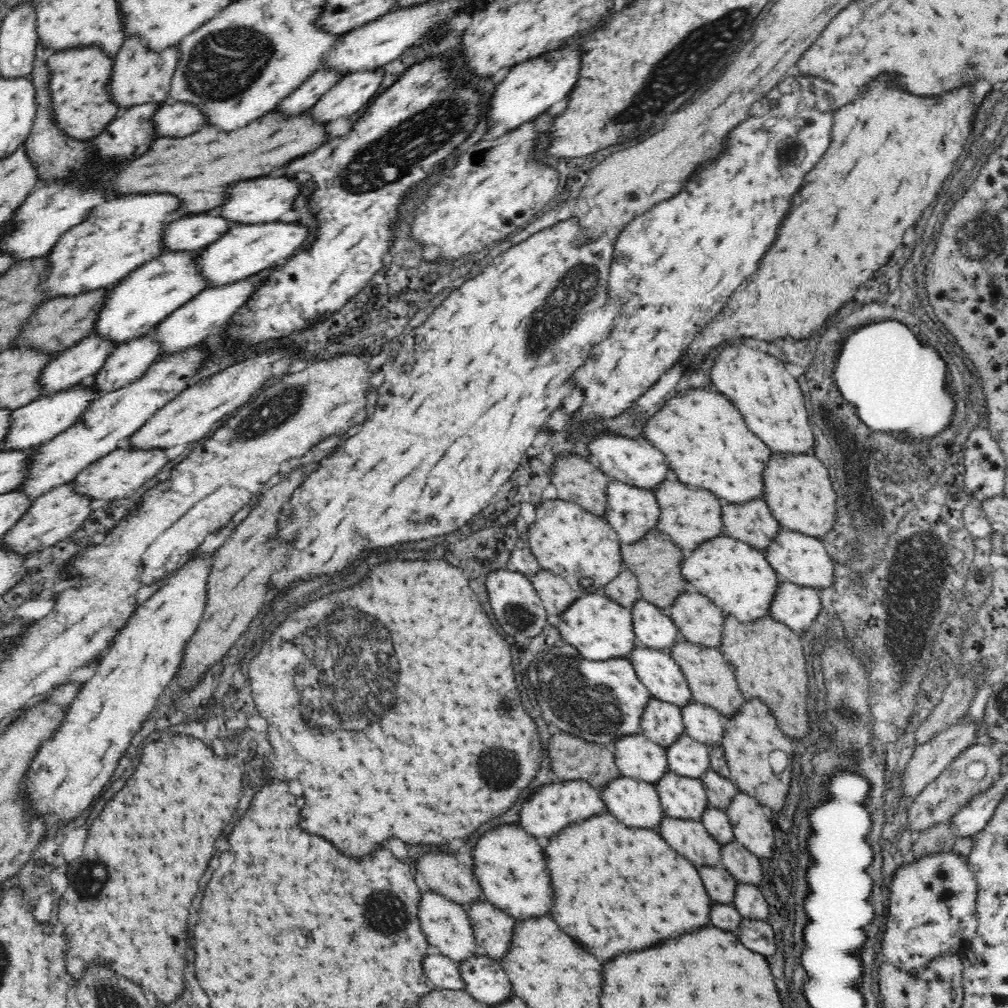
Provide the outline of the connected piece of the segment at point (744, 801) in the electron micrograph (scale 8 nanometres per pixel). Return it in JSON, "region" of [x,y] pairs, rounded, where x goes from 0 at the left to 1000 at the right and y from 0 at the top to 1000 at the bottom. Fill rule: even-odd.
{"region":[[[732,784],[718,804],[730,835],[760,854],[768,845],[768,825],[762,803],[742,787]]]}

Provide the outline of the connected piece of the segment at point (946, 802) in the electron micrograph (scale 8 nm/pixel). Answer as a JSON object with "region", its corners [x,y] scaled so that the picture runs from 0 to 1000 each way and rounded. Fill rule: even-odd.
{"region":[[[968,739],[960,741],[956,746],[953,746],[936,765],[929,774],[926,774],[911,790],[903,796],[901,802],[901,820],[907,825],[908,830],[914,824],[924,821],[928,817],[933,817],[942,814],[946,808],[950,807],[955,800],[958,800],[962,794],[968,792],[972,787],[980,784],[989,772],[993,769],[993,754],[987,743]],[[966,756],[976,756],[978,760],[978,770],[972,775],[962,774],[958,764],[962,758]]]}

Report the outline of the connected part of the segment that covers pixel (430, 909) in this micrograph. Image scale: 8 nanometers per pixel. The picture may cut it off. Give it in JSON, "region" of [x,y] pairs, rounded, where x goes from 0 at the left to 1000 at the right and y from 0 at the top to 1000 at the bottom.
{"region":[[[428,883],[419,887],[419,893],[417,893],[417,919],[427,935],[428,942],[447,952],[458,954],[466,948],[482,947],[480,940],[472,938],[470,934],[462,899],[437,889],[435,886],[430,886]]]}

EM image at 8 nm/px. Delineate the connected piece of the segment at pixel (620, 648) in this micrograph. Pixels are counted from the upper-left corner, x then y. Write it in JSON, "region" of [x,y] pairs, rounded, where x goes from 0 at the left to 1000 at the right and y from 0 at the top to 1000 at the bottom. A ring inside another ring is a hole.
{"region":[[[585,588],[569,595],[549,618],[558,637],[569,641],[583,655],[621,653],[630,641],[625,603],[617,603],[615,599],[603,595],[601,590]]]}

